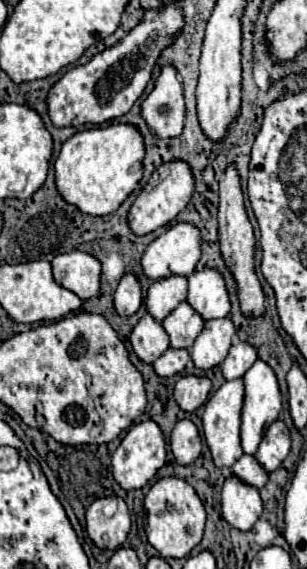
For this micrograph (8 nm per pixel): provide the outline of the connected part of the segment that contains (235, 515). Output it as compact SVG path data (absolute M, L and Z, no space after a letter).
M233 474L227 476L221 488L221 510L223 518L237 530L251 530L263 510L259 490Z

